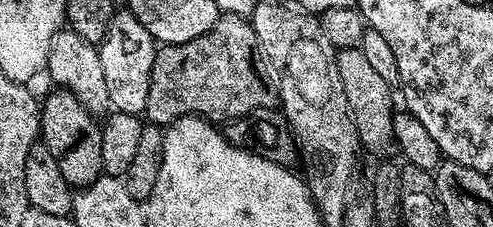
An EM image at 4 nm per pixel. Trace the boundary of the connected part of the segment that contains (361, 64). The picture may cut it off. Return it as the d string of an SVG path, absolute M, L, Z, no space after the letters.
M360 46L358 47L342 47L336 52L336 64L338 65L338 77L342 77L342 89L346 93L346 101L348 108L352 114L352 124L356 130L356 138L359 146L364 147L372 155L377 155L377 160L384 161L392 154L397 154L397 144L394 133L394 107L392 107L392 91L393 84L382 81L377 71L368 64L366 53L362 53Z

